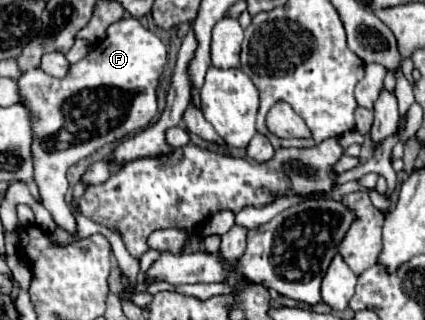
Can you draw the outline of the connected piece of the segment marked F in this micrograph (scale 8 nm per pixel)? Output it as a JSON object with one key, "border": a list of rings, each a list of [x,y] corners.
{"border":[[[123,17],[111,23],[105,39],[95,43],[79,63],[71,65],[63,79],[47,75],[39,67],[21,75],[21,101],[27,103],[35,115],[35,183],[39,185],[43,207],[67,233],[77,235],[77,221],[65,203],[67,169],[79,159],[93,155],[103,145],[133,135],[149,125],[157,113],[155,91],[165,63],[167,47],[163,41],[135,17]]]}

